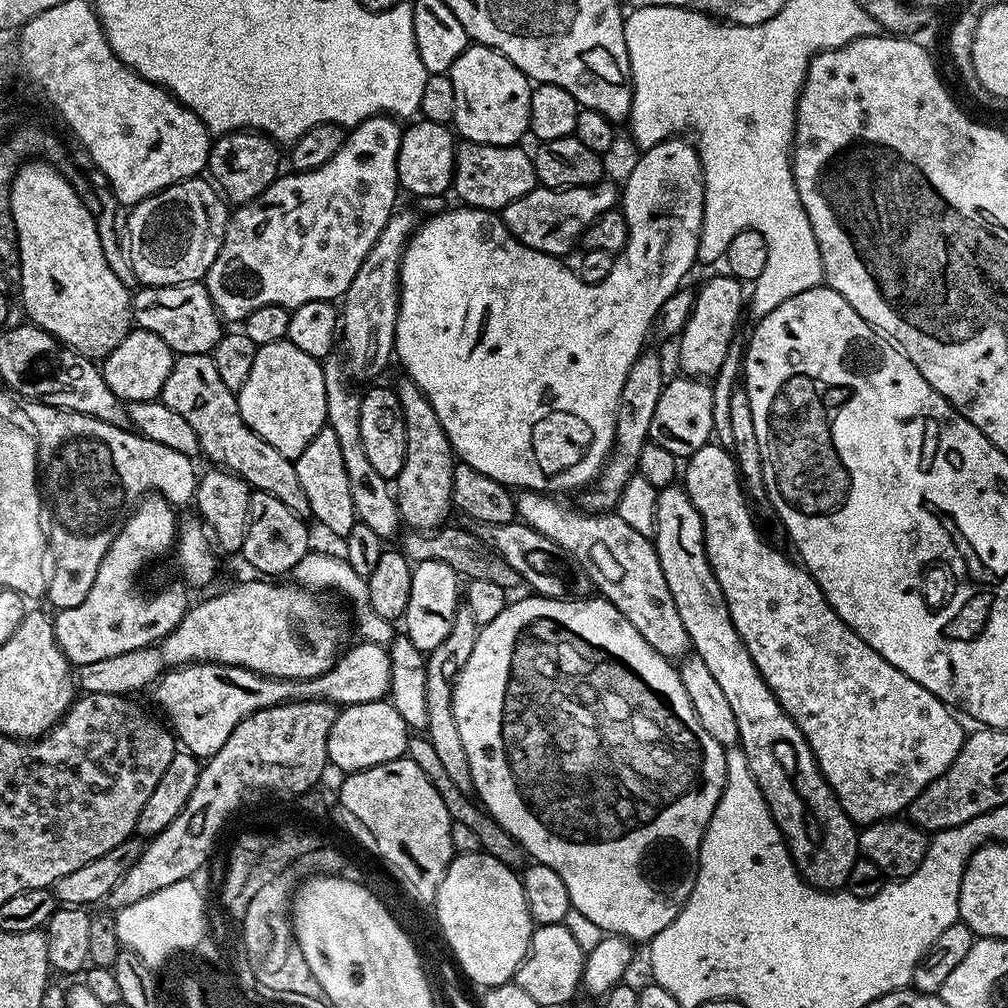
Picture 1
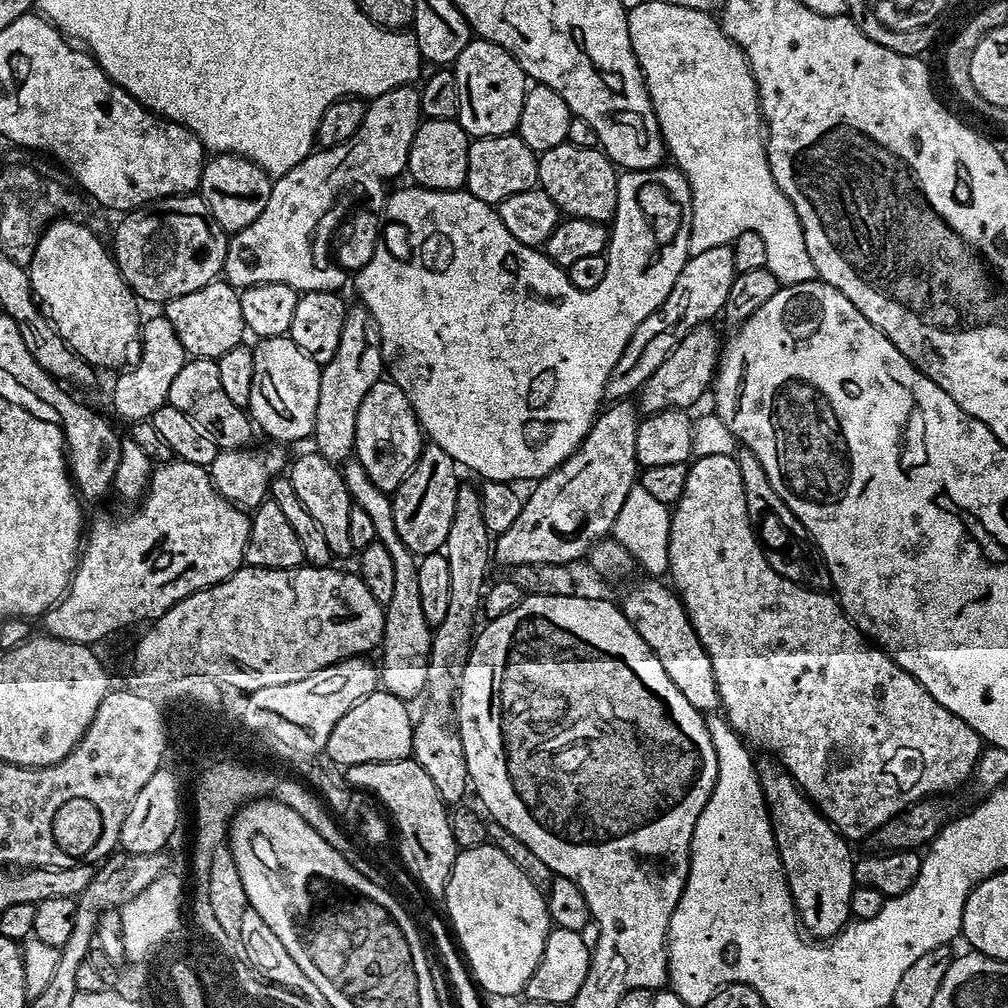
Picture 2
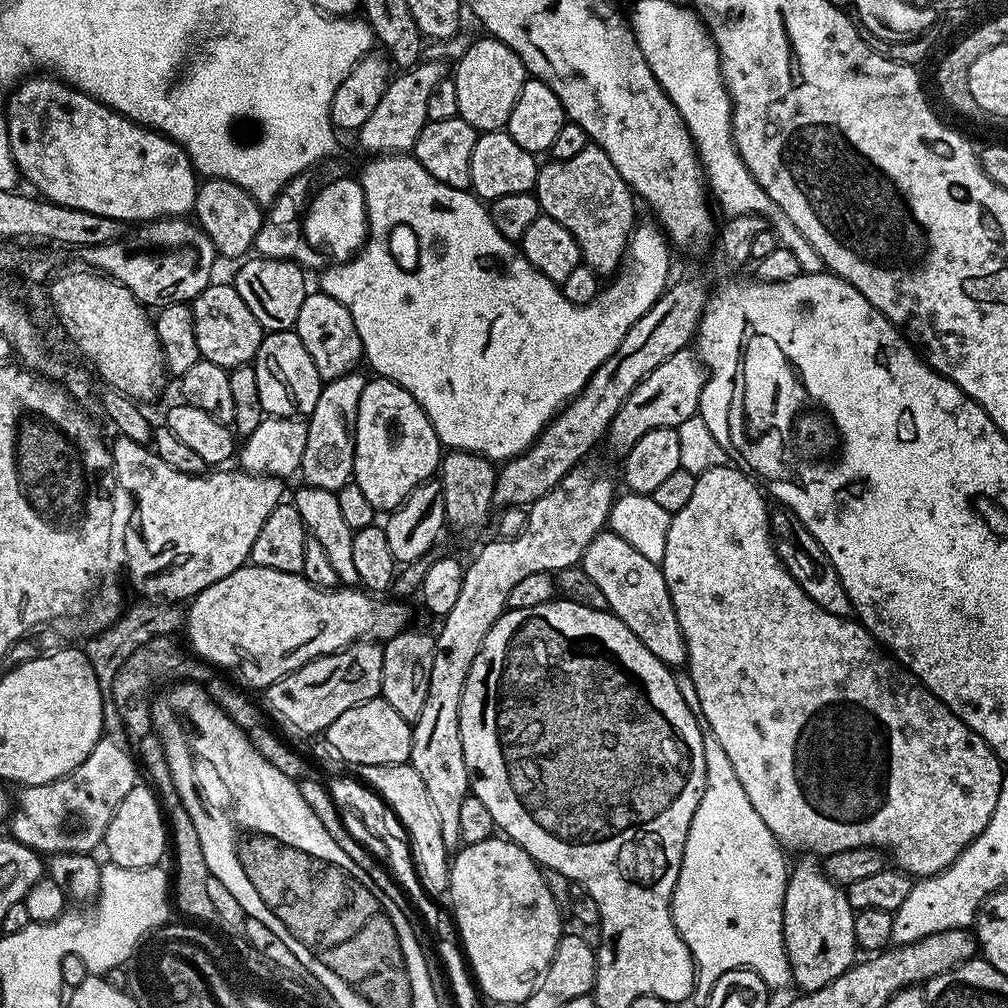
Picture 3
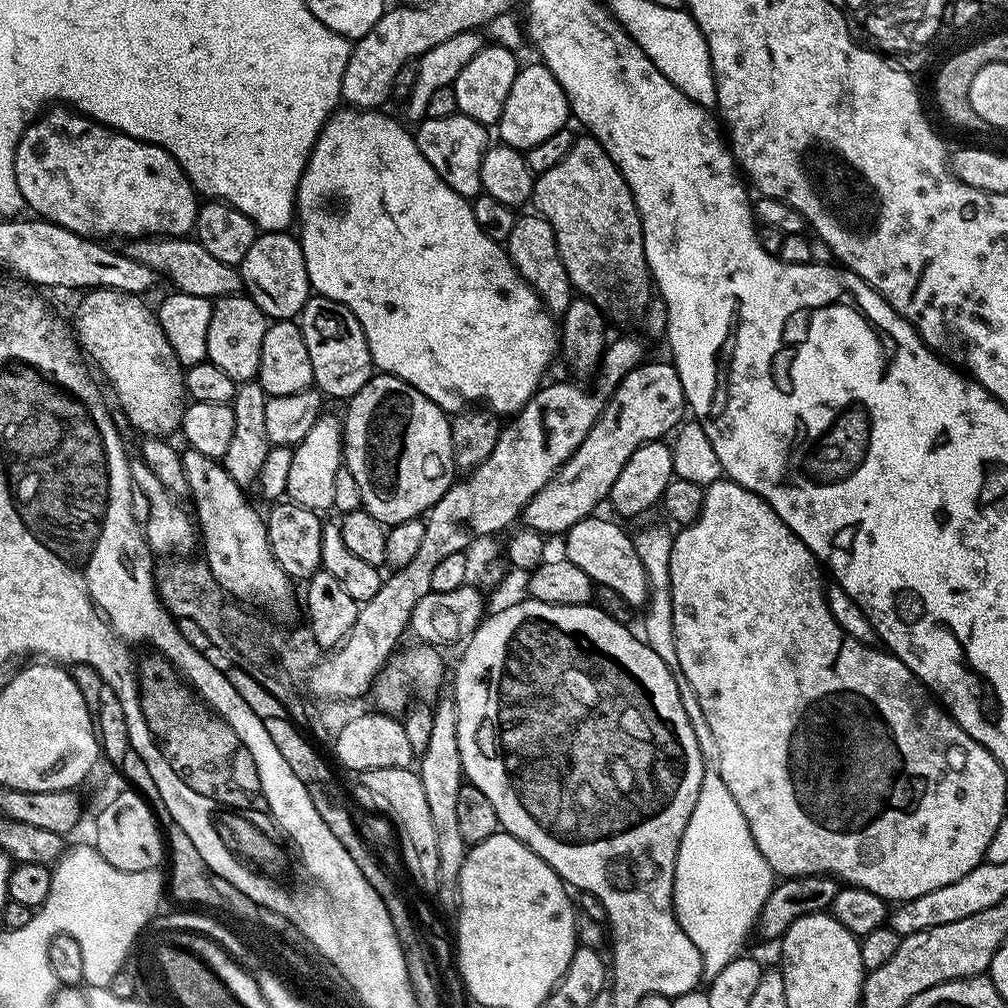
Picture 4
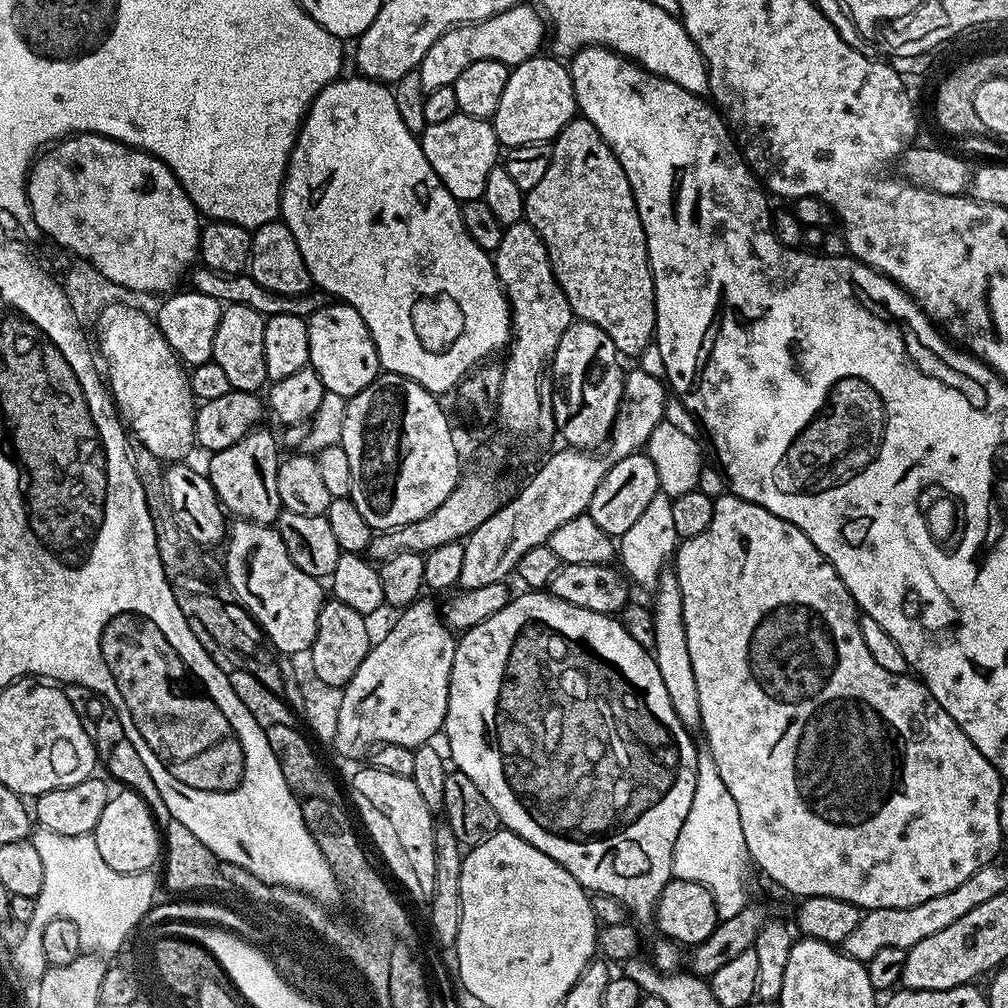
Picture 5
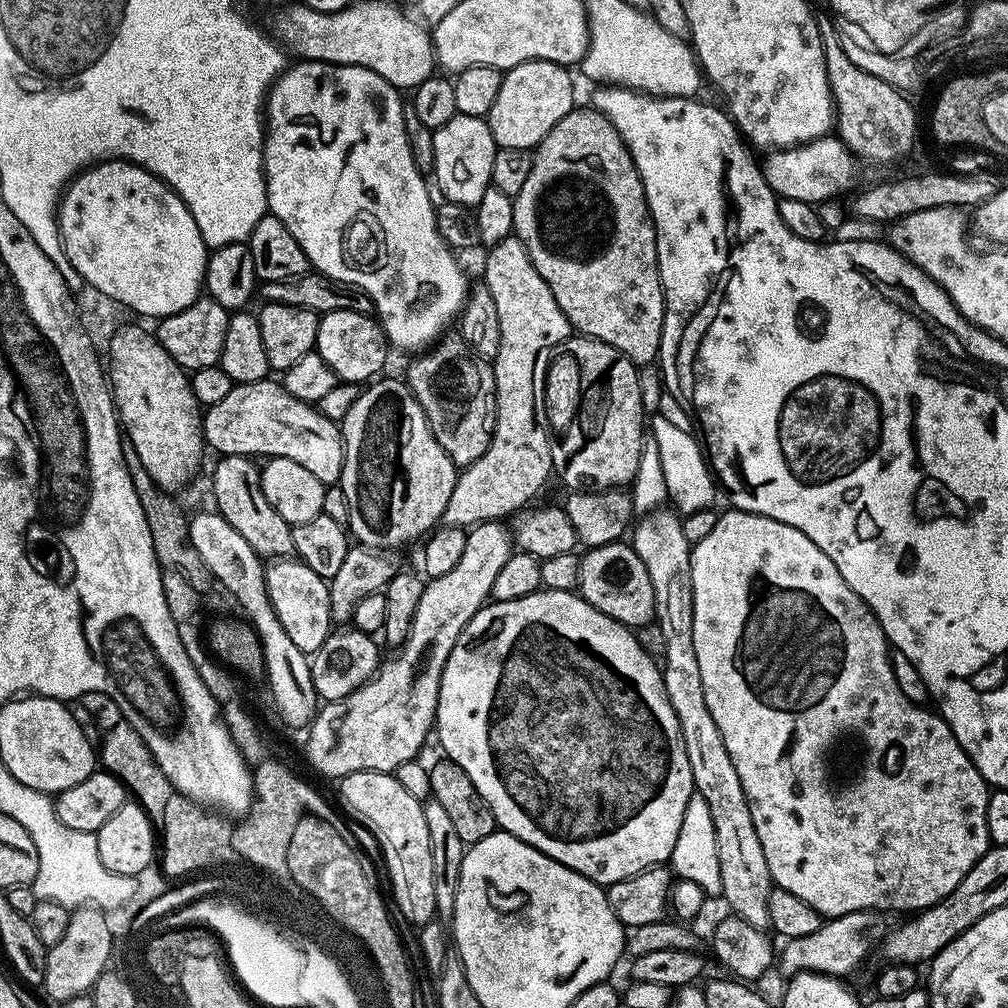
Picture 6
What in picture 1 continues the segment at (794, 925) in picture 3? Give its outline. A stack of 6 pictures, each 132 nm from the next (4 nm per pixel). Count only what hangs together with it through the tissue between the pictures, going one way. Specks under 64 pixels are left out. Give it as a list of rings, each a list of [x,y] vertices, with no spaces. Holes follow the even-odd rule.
[[[679,483],[659,489],[656,498],[654,543],[658,562],[661,563],[662,573],[666,578],[666,586],[670,586],[674,606],[678,606],[682,626],[686,626],[691,651],[700,656],[702,662],[706,662],[706,667],[709,668],[710,674],[714,674],[727,704],[734,709],[734,719],[738,721],[738,734],[740,735],[738,746],[746,754],[746,762],[758,782],[764,801],[768,803],[774,822],[780,828],[780,833],[784,835],[784,843],[788,846],[788,853],[792,855],[796,868],[801,876],[816,888],[843,889],[848,882],[850,866],[854,866],[858,858],[857,825],[853,824],[846,810],[842,810],[802,730],[798,730],[798,726],[786,714],[786,710],[780,705],[778,698],[770,690],[770,686],[766,686],[758,666],[754,666],[754,658],[750,658],[750,650],[746,650],[730,618],[730,610],[722,594],[722,586],[718,586],[718,578],[714,578],[714,570],[708,561],[702,518],[690,502],[688,491]]]

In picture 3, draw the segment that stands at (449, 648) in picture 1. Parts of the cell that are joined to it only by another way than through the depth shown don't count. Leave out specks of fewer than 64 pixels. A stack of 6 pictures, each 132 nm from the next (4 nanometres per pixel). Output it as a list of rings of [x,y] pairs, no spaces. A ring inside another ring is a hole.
[[[448,450],[441,455],[438,479],[444,503],[444,519],[449,529],[453,528],[460,536],[476,536],[488,524],[488,515],[494,509],[494,490],[496,489],[497,465],[478,452],[458,452]]]

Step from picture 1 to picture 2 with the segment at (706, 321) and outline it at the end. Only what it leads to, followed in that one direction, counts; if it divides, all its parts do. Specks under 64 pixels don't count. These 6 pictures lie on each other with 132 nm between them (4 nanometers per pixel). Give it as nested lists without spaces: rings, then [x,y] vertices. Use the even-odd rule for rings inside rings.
[[[711,323],[699,324],[690,330],[690,334],[686,334],[686,338],[682,338],[682,342],[678,342],[675,350],[668,355],[666,362],[662,362],[662,366],[650,374],[638,393],[641,413],[651,414],[667,408],[691,409],[691,404],[698,403],[704,391],[713,387],[722,355],[722,339],[712,327]]]

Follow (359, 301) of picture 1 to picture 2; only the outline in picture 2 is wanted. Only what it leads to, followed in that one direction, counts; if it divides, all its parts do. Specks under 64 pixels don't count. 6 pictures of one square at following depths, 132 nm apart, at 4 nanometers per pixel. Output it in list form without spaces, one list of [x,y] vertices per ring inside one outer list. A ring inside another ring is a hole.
[[[363,306],[355,307],[349,307],[344,313],[342,338],[338,341],[338,350],[334,350],[334,358],[330,358],[330,362],[320,369],[318,410],[312,427],[312,436],[316,440],[315,451],[337,466],[343,465],[353,455],[358,406],[362,398],[370,394],[370,386],[377,384],[385,371],[384,359],[380,353],[380,335],[374,318]]]

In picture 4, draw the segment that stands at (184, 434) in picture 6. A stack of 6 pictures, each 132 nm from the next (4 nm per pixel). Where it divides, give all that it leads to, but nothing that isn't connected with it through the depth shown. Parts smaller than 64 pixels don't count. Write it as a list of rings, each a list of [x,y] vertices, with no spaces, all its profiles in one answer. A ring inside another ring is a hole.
[[[94,288],[83,293],[84,296],[80,300],[80,305],[76,308],[76,324],[74,323],[74,335],[82,349],[83,355],[87,357],[93,365],[101,368],[104,379],[108,381],[110,386],[114,388],[118,394],[118,402],[121,404],[122,410],[125,411],[126,417],[136,428],[137,433],[143,434],[145,437],[171,437],[171,432],[179,433],[184,423],[184,410],[186,407],[186,393],[184,391],[184,373],[185,365],[178,362],[178,358],[174,354],[174,350],[170,347],[170,342],[166,342],[166,334],[160,325],[159,315],[155,311],[152,312],[144,305],[145,297],[135,292],[119,292],[113,288]]]

